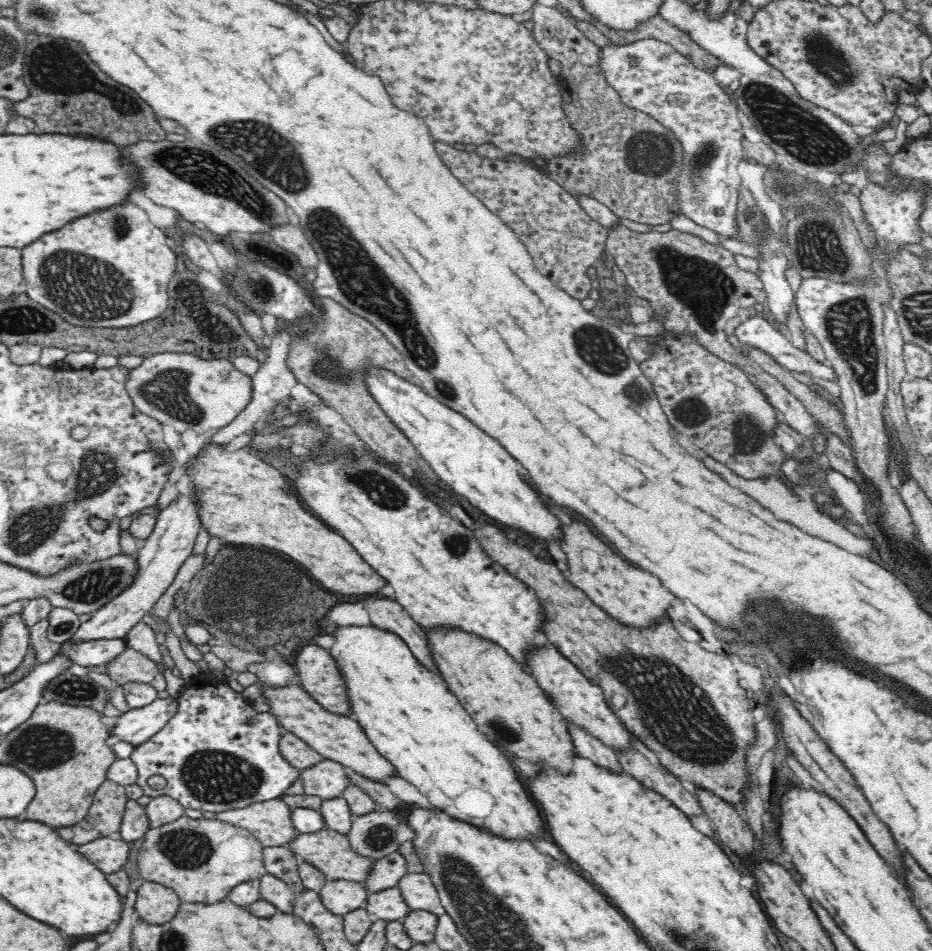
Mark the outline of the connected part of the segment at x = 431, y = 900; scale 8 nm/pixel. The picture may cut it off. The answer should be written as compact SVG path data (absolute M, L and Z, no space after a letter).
M409 872L398 882L397 887L402 891L411 909L427 910L438 916L446 913L432 877L428 876L428 873Z

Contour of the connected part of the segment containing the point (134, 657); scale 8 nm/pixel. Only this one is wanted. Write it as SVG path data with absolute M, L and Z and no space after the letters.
M126 648L116 660L109 661L106 666L110 676L121 685L127 682L152 682L160 672L158 663L132 648Z

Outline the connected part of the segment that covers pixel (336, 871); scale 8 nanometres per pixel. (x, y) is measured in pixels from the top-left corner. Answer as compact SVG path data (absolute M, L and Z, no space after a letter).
M327 828L320 832L300 833L287 846L290 846L293 854L296 854L296 858L308 861L320 869L328 881L342 879L364 883L374 868L375 860L356 853L345 833Z

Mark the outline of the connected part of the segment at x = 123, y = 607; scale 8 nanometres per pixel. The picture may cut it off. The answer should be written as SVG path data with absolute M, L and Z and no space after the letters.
M193 492L188 494L180 494L173 502L170 502L157 517L154 531L150 536L139 544L136 572L136 580L130 584L120 596L116 596L114 600L108 601L100 610L91 613L92 618L88 622L84 622L76 633L72 635L69 644L80 644L86 640L112 640L125 639L129 636L131 629L141 623L142 619L148 612L152 612L154 604L160 600L160 596L168 590L168 586L172 584L178 569L183 565L185 560L193 554L194 542L201 532L201 512L198 512L197 500L193 499Z

